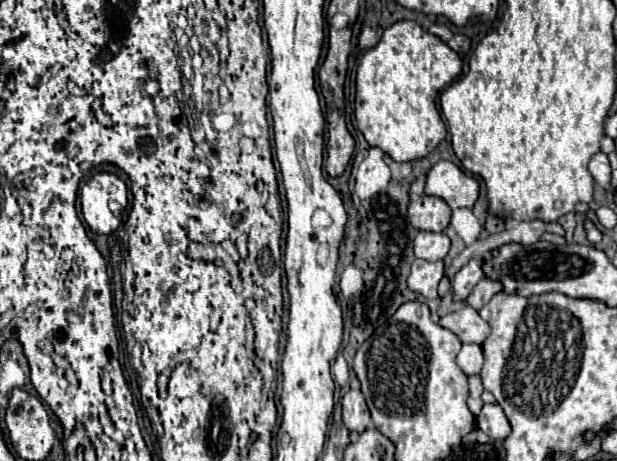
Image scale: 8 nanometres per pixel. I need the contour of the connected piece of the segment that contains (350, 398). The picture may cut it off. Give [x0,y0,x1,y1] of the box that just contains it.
[342,388,372,434]

